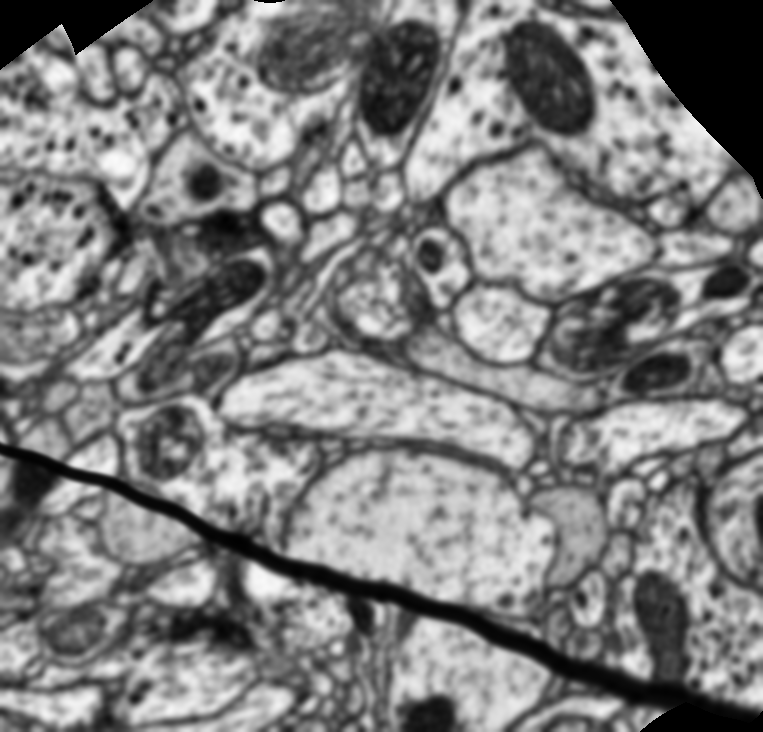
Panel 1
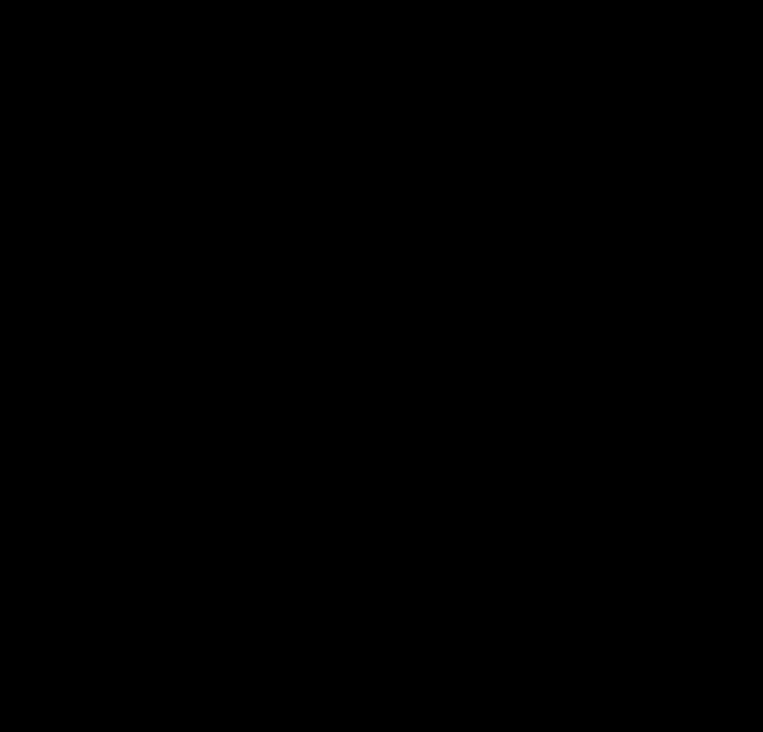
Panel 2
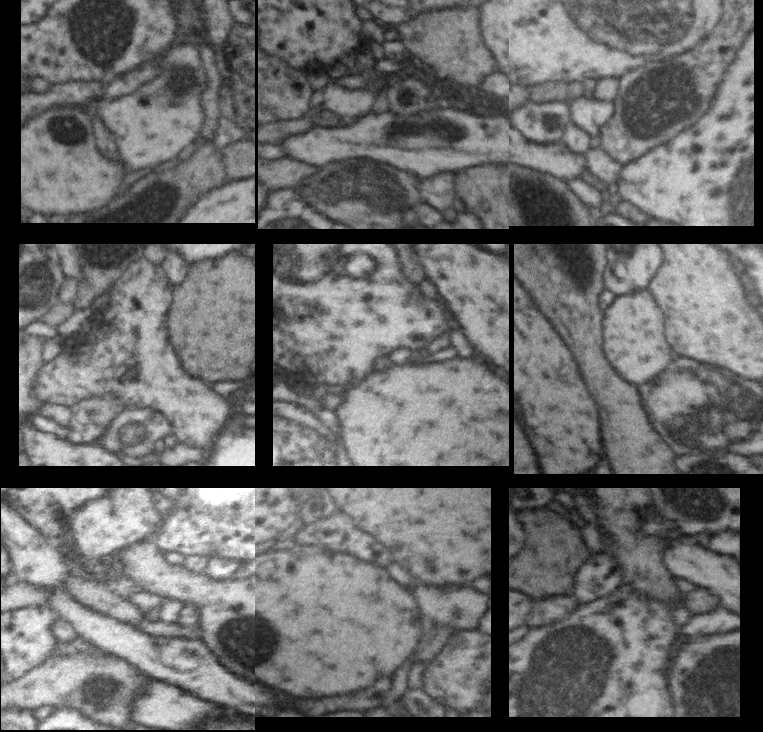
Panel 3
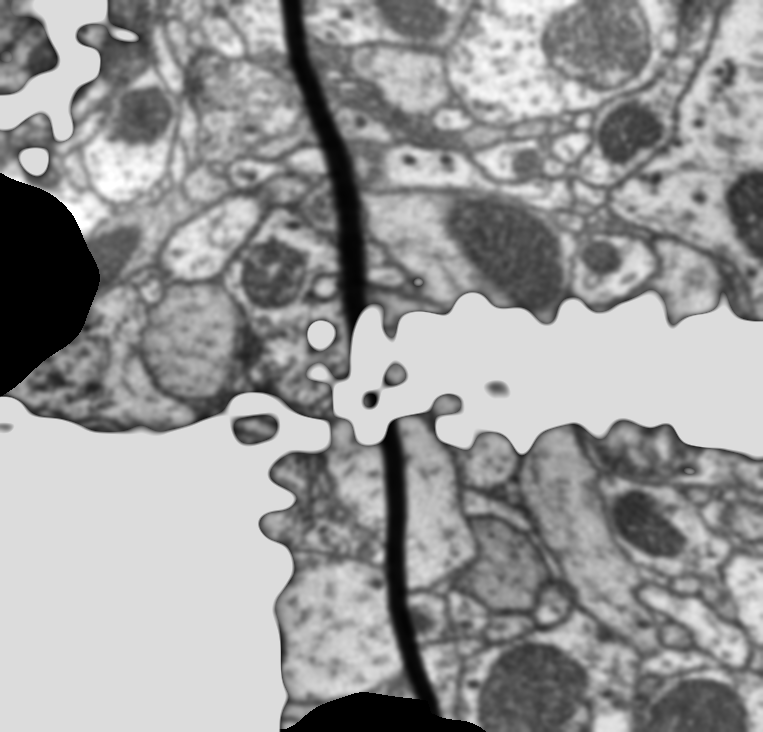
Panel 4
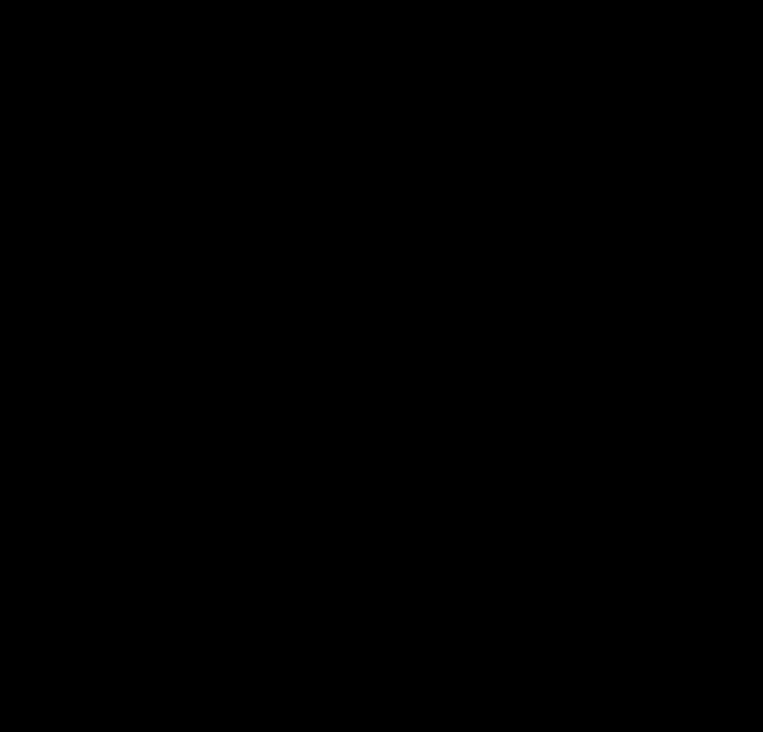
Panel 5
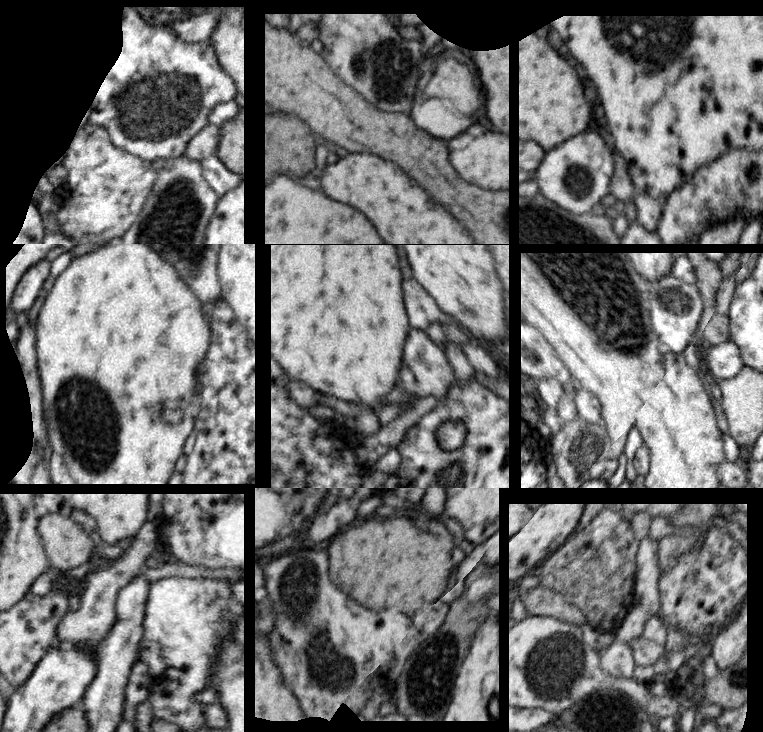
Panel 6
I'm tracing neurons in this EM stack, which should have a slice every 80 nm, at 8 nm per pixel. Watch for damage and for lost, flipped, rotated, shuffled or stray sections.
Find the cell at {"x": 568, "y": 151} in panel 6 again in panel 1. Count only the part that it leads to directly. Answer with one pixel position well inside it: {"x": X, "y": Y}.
{"x": 441, "y": 265}

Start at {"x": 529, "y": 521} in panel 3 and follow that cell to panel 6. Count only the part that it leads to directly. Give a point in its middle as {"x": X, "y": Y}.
{"x": 280, "y": 142}

